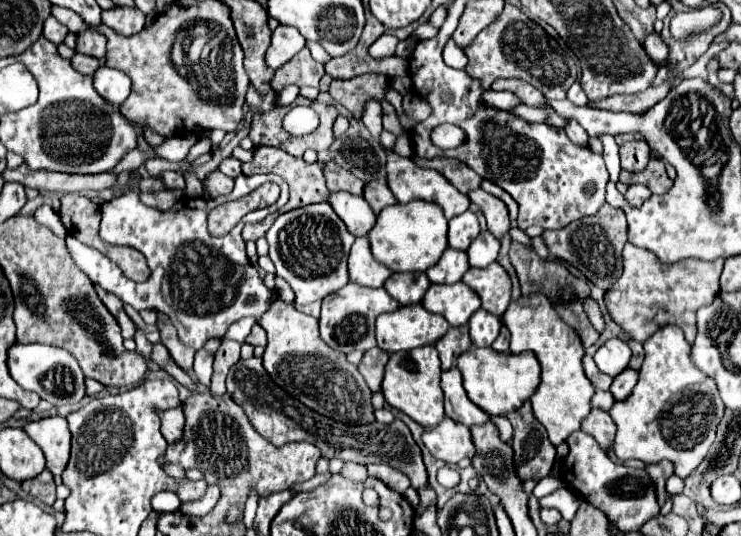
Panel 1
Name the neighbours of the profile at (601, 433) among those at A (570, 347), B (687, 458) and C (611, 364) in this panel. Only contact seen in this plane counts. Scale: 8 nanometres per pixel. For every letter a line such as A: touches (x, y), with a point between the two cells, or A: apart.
A: touches (584, 419)
B: touches (615, 428)
C: apart

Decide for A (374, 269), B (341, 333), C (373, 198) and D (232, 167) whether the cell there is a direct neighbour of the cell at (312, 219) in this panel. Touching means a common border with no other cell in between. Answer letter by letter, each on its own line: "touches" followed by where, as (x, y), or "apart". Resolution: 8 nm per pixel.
A: touches (347, 260)
B: touches (329, 294)
C: apart
D: apart

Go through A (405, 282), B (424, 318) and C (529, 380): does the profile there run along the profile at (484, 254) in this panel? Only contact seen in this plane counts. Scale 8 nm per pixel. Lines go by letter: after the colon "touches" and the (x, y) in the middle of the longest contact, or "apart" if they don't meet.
A: apart
B: apart
C: apart

